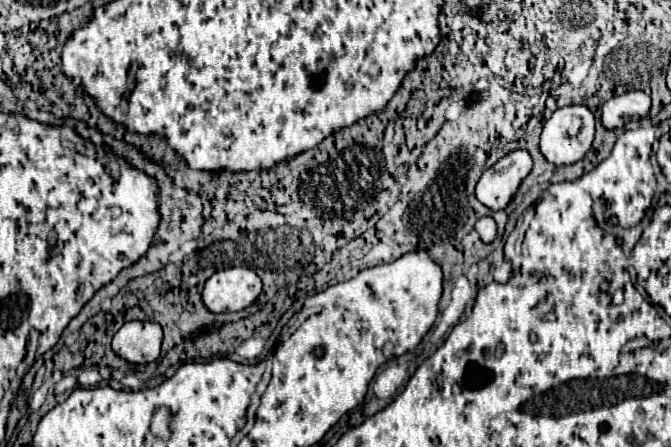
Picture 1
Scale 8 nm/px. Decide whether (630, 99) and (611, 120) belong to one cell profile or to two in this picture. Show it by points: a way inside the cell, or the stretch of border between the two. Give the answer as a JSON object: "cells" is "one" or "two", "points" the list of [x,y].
{"cells":"one","points":[[612,117]]}

